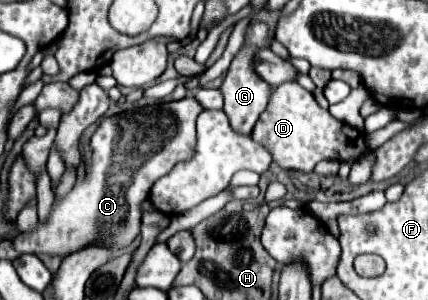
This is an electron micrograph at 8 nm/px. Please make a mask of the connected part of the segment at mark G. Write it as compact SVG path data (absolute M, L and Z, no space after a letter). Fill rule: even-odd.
M256 22L252 26L248 26L246 30L246 44L244 48L236 54L236 58L230 64L228 76L222 84L222 94L224 94L224 112L230 120L230 126L234 126L234 132L238 134L252 134L254 124L258 122L258 116L266 110L266 104L270 100L270 90L272 86L266 84L264 80L260 80L260 76L254 72L254 54L260 48L270 48L270 38L268 38L268 26L264 22Z

